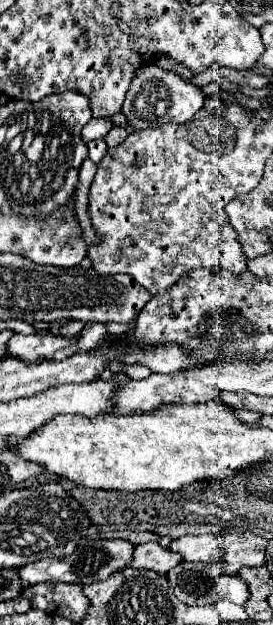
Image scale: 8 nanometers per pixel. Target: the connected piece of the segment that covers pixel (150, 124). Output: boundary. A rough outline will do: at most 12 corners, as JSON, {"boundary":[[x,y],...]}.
{"boundary":[[143,64],[121,106],[135,130],[183,124],[201,88]]}

